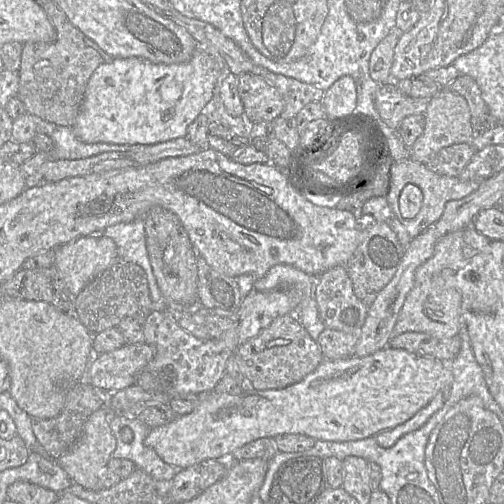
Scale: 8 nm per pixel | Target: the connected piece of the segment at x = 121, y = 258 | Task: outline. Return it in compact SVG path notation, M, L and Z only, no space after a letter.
M142 219L109 226L100 234L115 242L117 258L74 298L74 314L92 334L117 327L125 317L134 318L144 324L152 311L164 309L164 301L147 252Z

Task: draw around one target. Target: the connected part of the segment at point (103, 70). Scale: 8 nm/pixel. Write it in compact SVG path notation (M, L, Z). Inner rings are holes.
M198 46L188 61L178 64L157 64L135 57L102 62L87 83L72 130L84 143L151 145L186 137L188 126L204 112L214 87L226 73L226 63L219 53L202 46Z

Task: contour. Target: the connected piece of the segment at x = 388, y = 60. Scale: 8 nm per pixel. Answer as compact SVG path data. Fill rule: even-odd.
M395 27L384 37L371 53L369 59L369 74L378 83L391 80L391 67L394 59L394 50L403 31Z

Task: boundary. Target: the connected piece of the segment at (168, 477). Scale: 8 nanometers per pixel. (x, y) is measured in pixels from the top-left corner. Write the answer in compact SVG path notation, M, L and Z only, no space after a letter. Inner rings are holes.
M111 415L109 419L111 431L116 439L116 447L111 458L132 461L138 469L152 476L156 482L157 501L169 502L170 483L177 473L175 467L165 463L157 453L145 444L151 428L137 419L127 419ZM129 428L133 432L131 442L122 439L122 430Z

